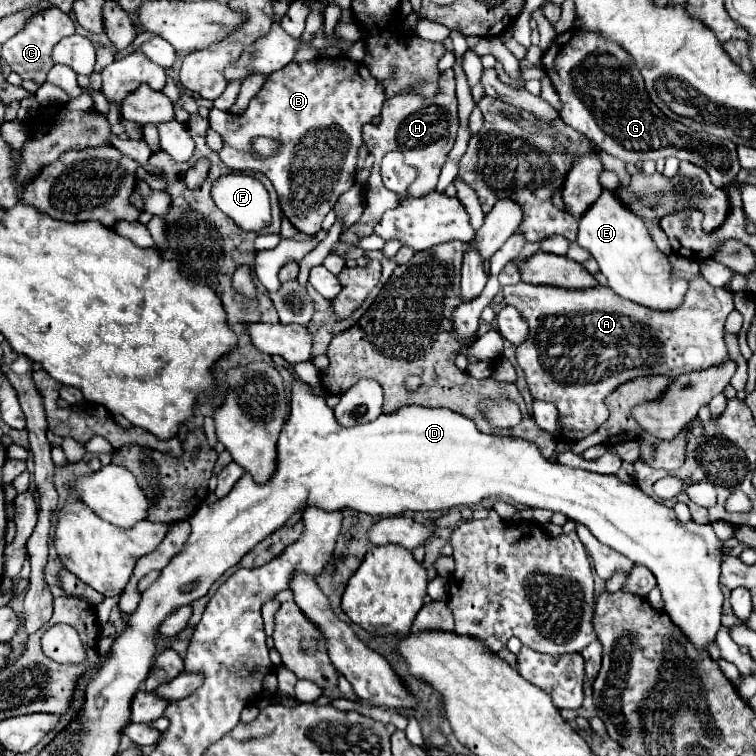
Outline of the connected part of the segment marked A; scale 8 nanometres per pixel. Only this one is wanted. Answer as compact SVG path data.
M702 277L690 281L686 301L672 313L650 311L642 305L634 305L624 297L618 297L608 287L584 289L566 293L566 289L534 287L524 281L504 287L504 301L516 307L530 325L530 337L516 349L516 361L526 375L528 389L534 399L550 401L560 413L560 441L580 441L594 433L604 421L604 399L622 381L644 375L668 375L678 377L682 373L716 367L728 361L728 349L724 343L724 323L734 311L734 295L722 287L712 287Z

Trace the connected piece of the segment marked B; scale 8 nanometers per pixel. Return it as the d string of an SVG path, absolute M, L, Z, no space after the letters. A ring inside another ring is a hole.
M321 55L311 61L290 62L286 69L270 75L258 95L250 101L244 115L226 113L220 109L210 109L210 127L220 133L224 147L218 153L220 161L234 171L260 171L264 173L276 193L284 217L304 235L314 237L322 229L322 219L328 211L334 209L338 197L354 185L354 167L358 159L358 149L362 145L362 125L370 123L374 115L380 115L382 103L386 99L384 85L378 79L372 79L370 71L360 63L352 62L344 56L329 58ZM256 137L268 137L280 143L278 153L272 157L260 157L252 149Z

